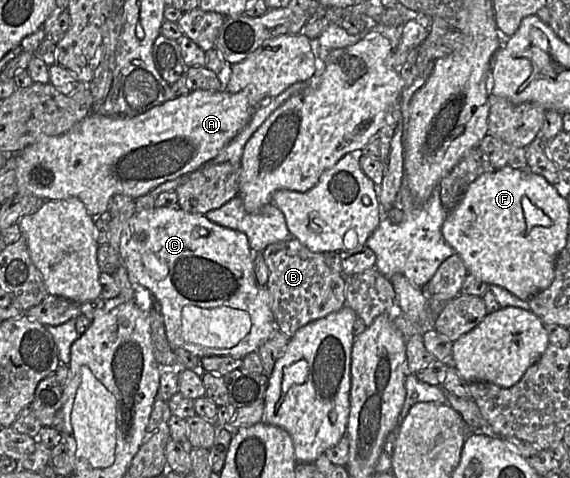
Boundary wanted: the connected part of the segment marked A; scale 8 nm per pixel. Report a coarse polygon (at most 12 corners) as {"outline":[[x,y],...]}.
{"outline":[[248,95],[91,113],[17,154],[17,190],[93,216],[218,156]]}

